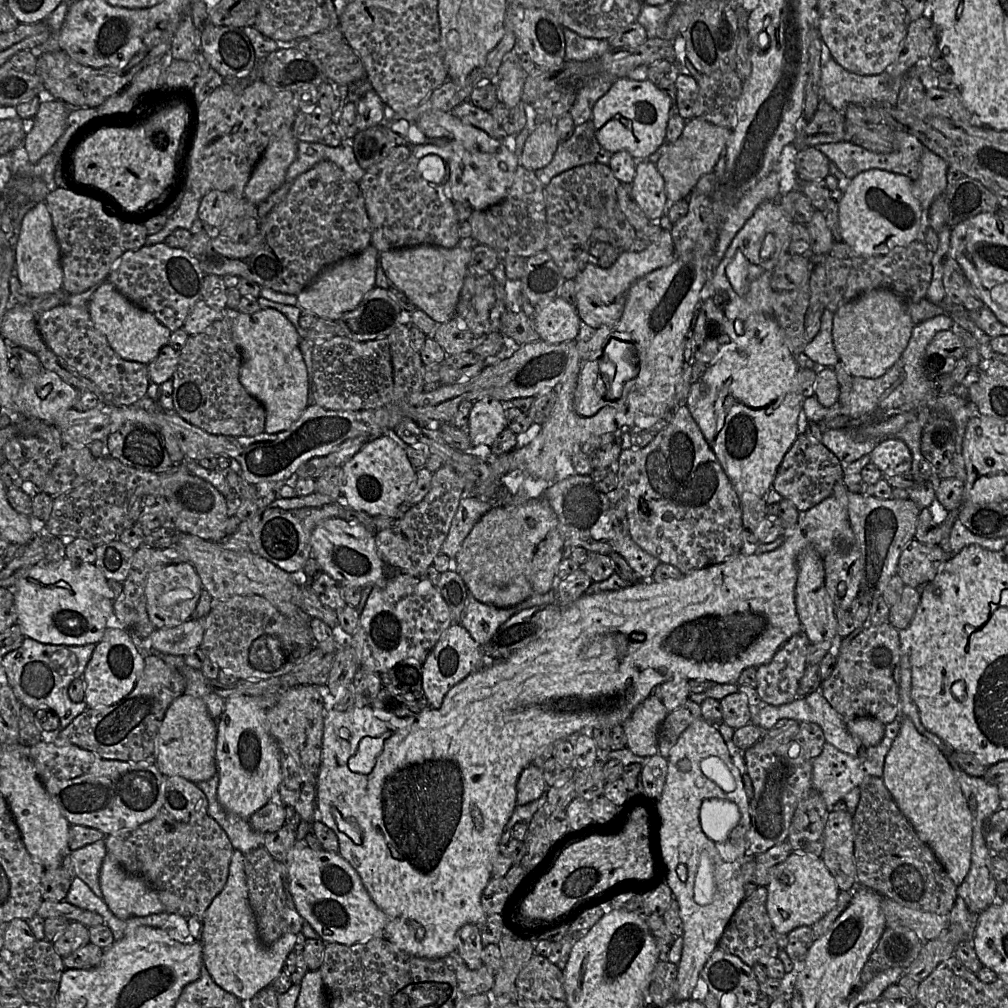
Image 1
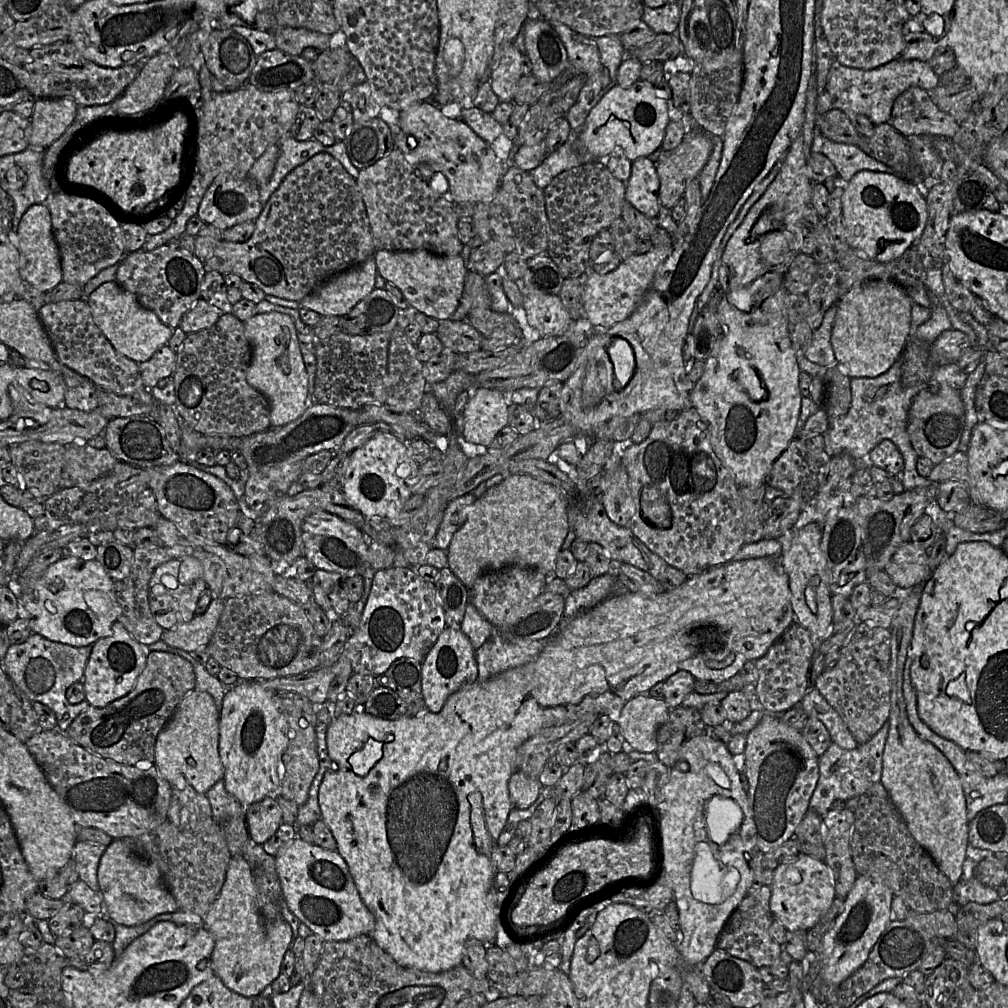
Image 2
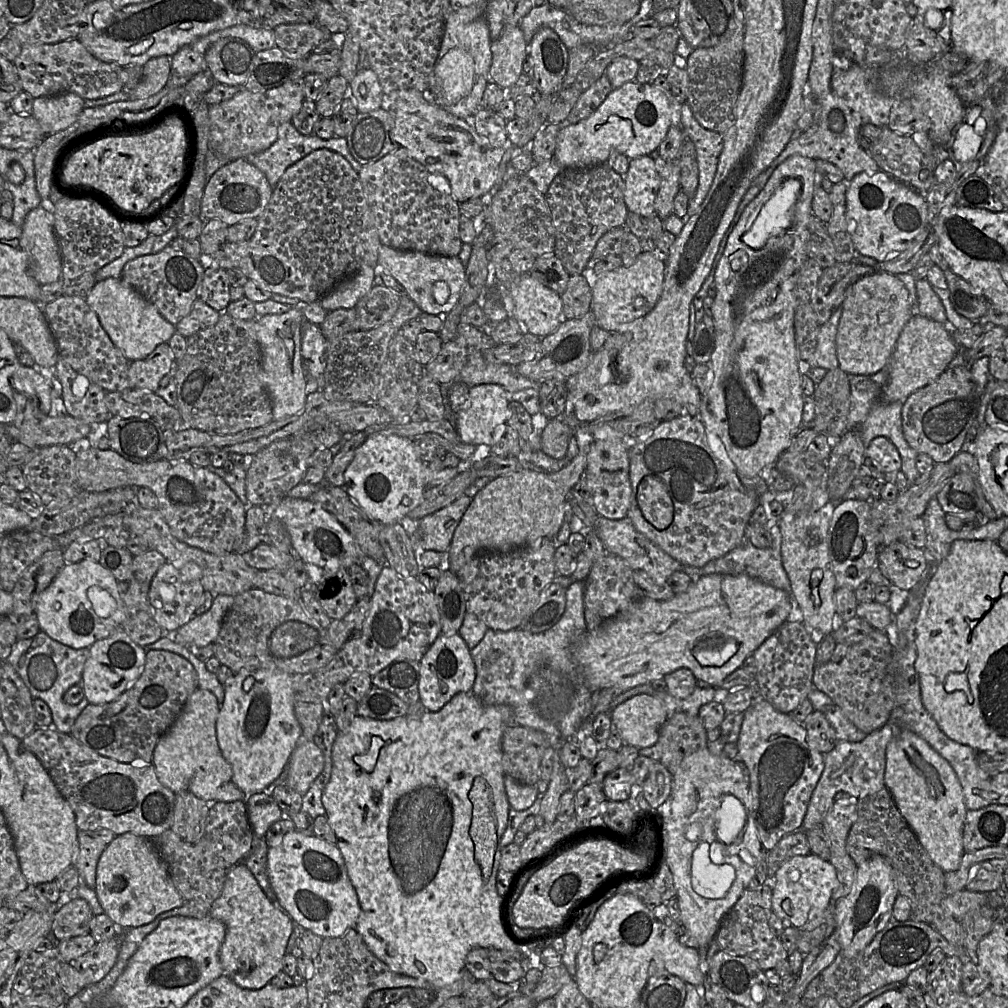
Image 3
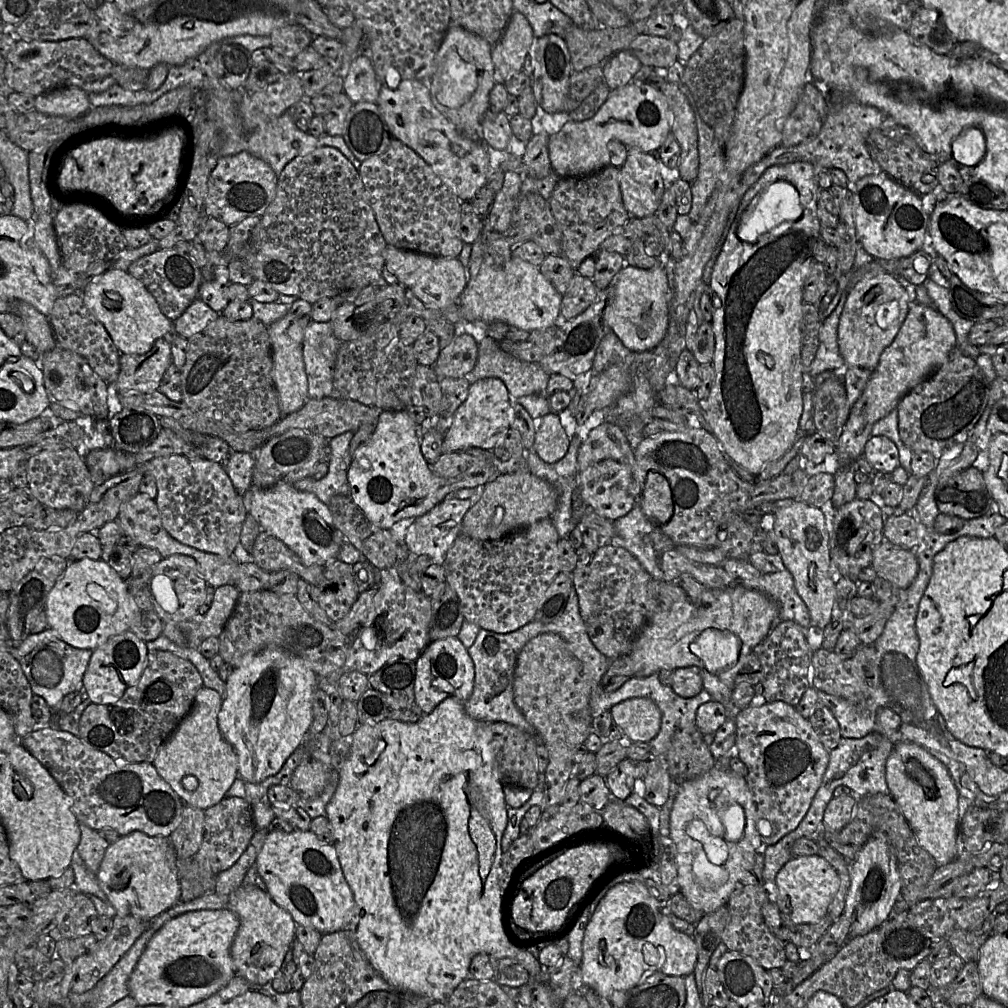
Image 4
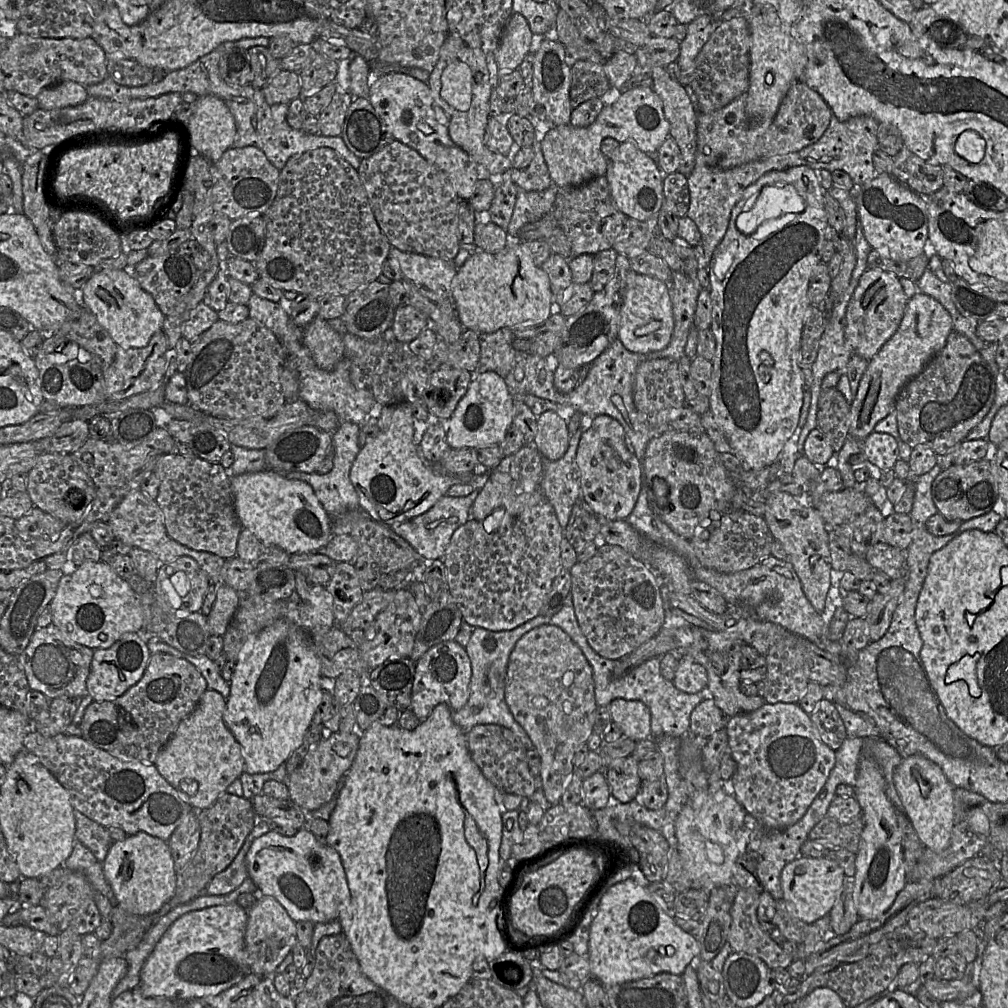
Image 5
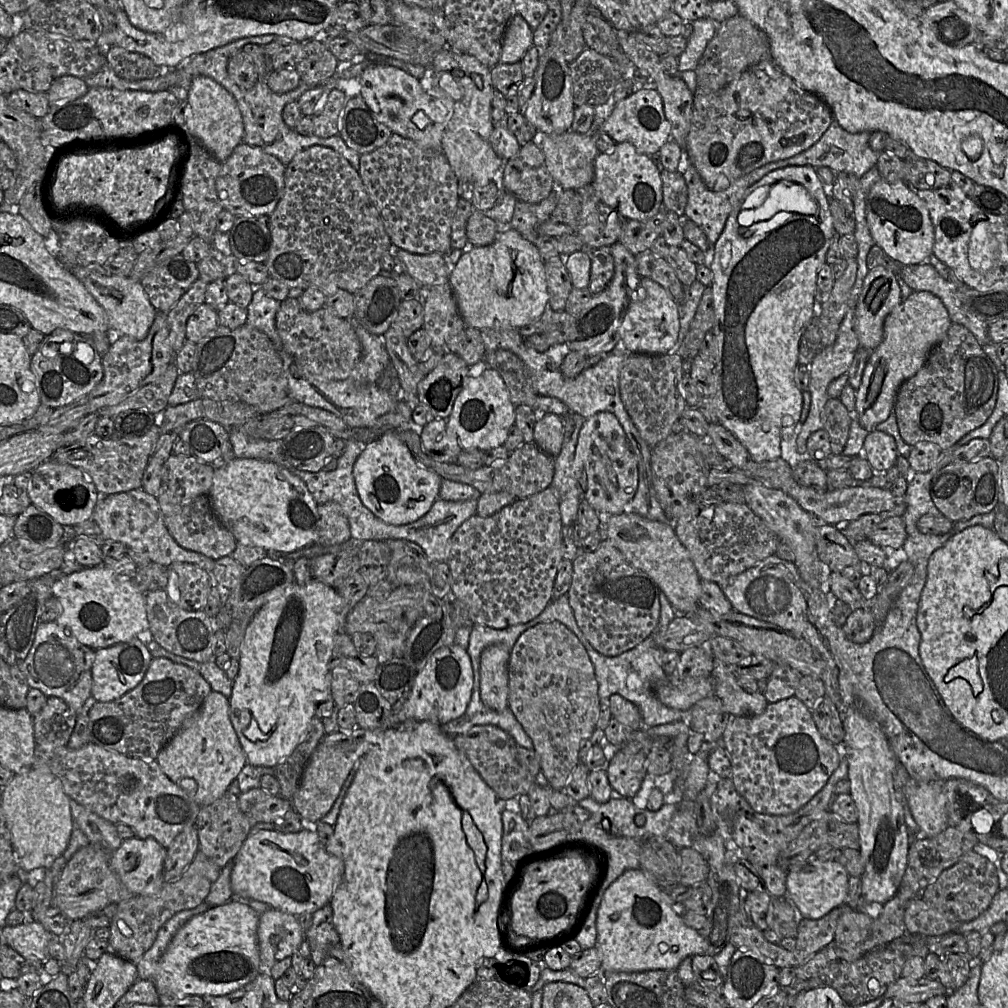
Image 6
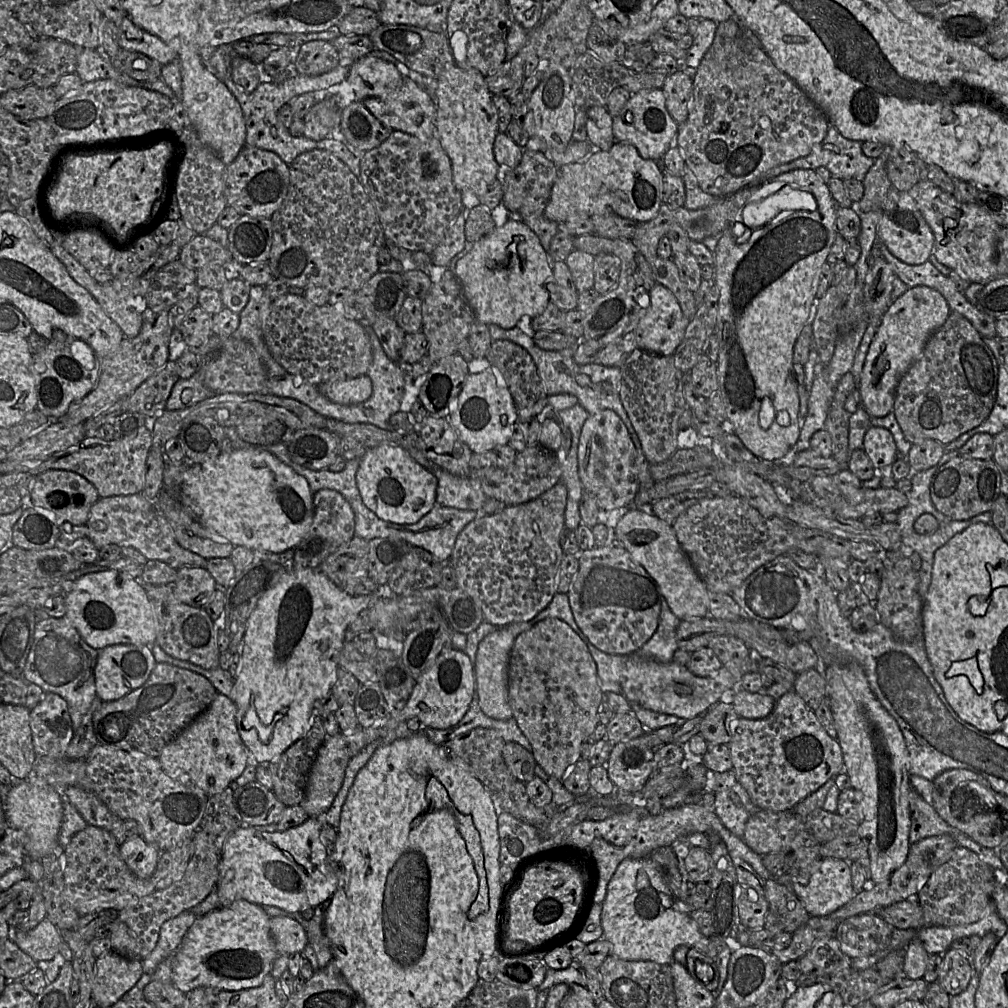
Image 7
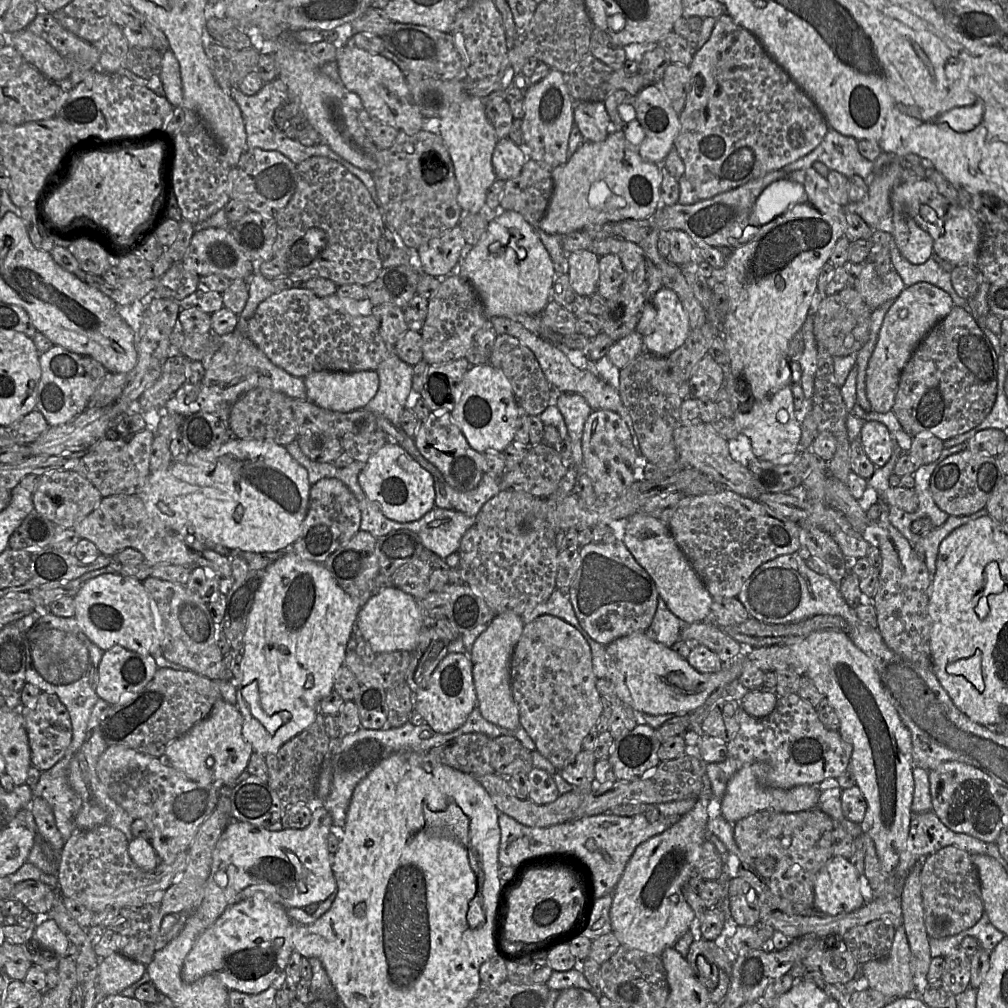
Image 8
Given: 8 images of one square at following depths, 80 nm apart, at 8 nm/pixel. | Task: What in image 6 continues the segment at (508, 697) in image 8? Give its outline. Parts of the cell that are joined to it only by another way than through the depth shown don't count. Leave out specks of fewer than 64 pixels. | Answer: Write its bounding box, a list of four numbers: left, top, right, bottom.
[480,645,510,711]

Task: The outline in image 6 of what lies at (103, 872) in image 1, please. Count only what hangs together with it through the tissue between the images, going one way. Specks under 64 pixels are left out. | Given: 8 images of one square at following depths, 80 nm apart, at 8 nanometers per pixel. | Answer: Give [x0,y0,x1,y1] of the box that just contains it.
[110,838,167,895]

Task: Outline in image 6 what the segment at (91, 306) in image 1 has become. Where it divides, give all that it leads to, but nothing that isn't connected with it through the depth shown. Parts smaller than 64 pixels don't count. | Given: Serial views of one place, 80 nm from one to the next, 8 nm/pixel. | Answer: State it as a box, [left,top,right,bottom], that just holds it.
[80,275,156,340]

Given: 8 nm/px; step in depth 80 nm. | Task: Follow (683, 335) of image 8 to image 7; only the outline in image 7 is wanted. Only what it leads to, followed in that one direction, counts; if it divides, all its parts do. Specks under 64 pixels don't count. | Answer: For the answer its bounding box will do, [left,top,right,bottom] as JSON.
[632,283,690,356]

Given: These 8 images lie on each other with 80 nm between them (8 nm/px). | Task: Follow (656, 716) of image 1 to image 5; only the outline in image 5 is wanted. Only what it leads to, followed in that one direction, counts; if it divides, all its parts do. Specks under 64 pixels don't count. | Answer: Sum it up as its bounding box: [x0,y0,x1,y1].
[609,699,651,741]

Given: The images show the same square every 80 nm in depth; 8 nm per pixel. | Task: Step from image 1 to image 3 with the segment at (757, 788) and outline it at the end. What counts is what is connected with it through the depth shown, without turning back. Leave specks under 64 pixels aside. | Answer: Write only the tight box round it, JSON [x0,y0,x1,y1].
[737,699,824,852]

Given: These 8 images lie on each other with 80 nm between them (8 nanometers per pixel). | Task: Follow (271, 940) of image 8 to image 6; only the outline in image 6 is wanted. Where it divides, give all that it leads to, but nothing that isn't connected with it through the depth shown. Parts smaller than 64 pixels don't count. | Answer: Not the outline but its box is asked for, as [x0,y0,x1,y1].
[152,900,262,996]

